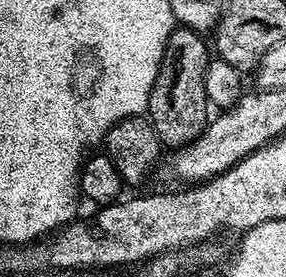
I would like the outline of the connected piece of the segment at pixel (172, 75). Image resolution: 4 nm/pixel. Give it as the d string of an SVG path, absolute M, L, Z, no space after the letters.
M176 26L163 46L163 56L149 93L147 115L151 127L164 148L174 149L192 143L209 122L209 104L205 93L205 69L209 62L209 43L192 27Z

